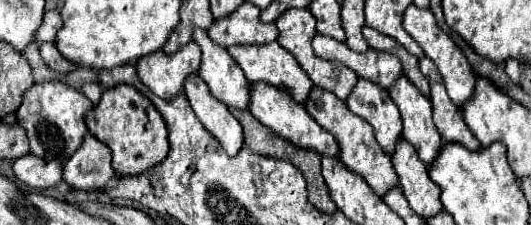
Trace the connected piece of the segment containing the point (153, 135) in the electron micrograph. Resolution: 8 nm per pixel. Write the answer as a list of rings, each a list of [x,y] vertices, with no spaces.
[[[116,85],[102,93],[98,105],[94,105],[86,117],[88,131],[102,141],[112,151],[112,161],[116,173],[142,173],[148,165],[164,159],[168,153],[168,131],[164,129],[164,119],[156,113],[156,107],[132,85]]]

